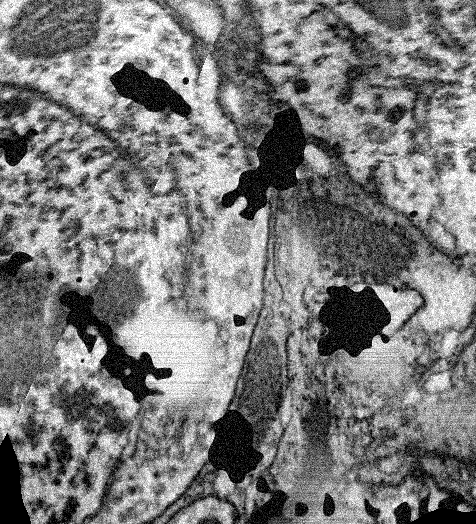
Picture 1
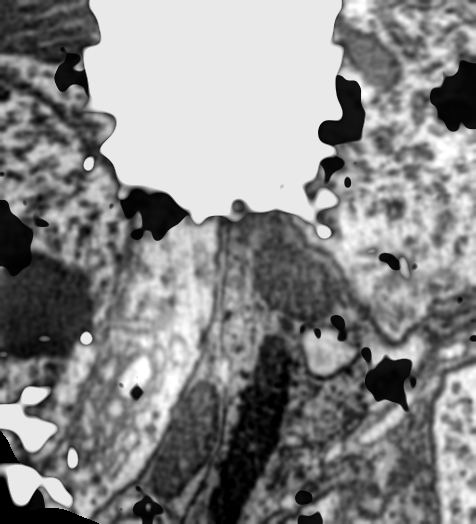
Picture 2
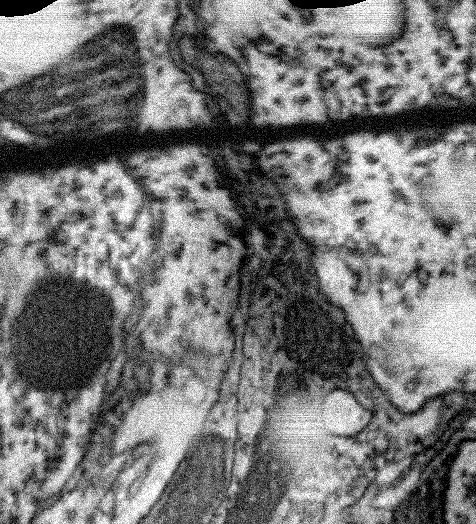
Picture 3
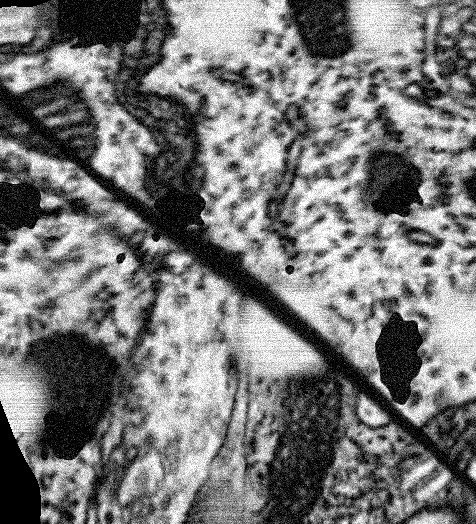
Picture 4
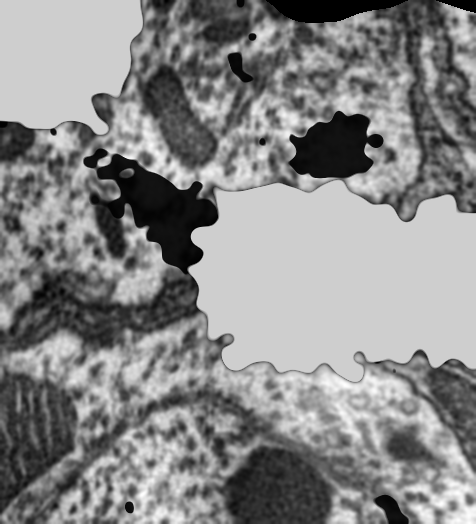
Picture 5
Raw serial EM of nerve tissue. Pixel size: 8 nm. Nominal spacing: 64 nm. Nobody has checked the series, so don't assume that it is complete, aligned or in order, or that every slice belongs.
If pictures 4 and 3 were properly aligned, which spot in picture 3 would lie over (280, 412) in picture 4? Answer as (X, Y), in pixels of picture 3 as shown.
(269, 384)

